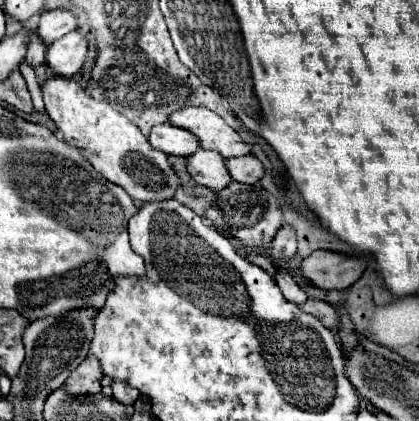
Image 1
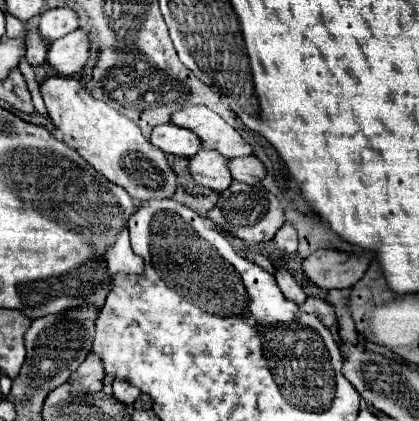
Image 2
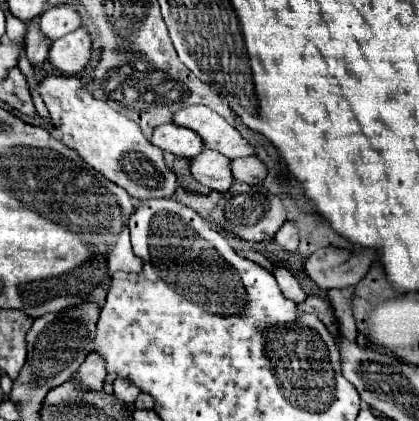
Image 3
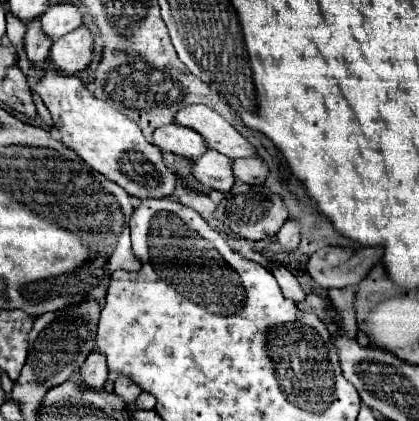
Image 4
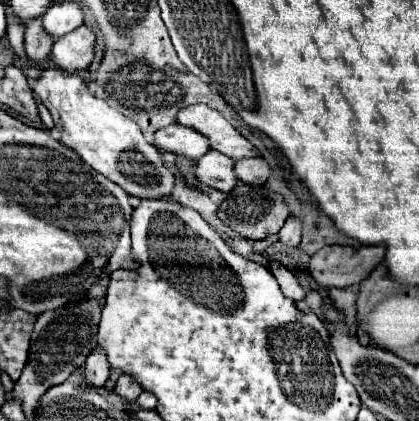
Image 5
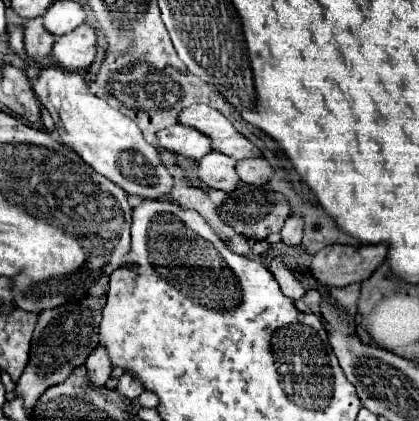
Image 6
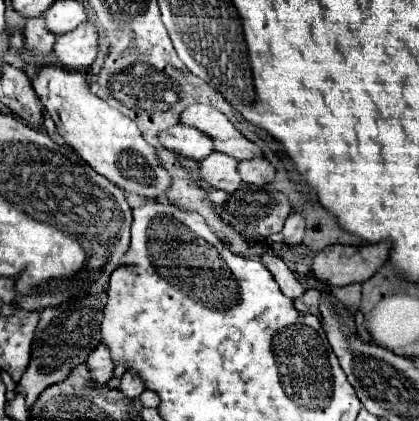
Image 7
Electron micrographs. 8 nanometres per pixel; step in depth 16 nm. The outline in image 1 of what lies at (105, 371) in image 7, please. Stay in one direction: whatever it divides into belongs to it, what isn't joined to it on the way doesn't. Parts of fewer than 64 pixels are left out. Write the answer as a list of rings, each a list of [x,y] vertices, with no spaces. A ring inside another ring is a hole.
[[[90,356],[70,372],[68,380],[64,382],[66,392],[70,396],[90,396],[90,394],[98,394],[102,390],[100,386],[100,364],[96,364],[96,360],[92,360]]]

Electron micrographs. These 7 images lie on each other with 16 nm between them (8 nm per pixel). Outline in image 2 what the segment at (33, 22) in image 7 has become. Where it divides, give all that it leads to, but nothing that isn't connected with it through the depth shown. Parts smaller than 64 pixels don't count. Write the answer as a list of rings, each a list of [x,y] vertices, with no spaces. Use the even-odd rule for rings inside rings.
[[[32,28],[28,32],[28,42],[26,42],[26,60],[30,66],[40,66],[46,60],[46,42],[38,36],[38,30]]]

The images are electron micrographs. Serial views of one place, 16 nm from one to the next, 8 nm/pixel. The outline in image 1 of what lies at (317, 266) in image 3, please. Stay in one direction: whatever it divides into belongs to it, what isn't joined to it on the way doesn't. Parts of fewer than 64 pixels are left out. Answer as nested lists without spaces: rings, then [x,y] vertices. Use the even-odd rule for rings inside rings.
[[[316,250],[302,260],[300,274],[322,290],[344,290],[362,276],[364,266],[364,258]]]

